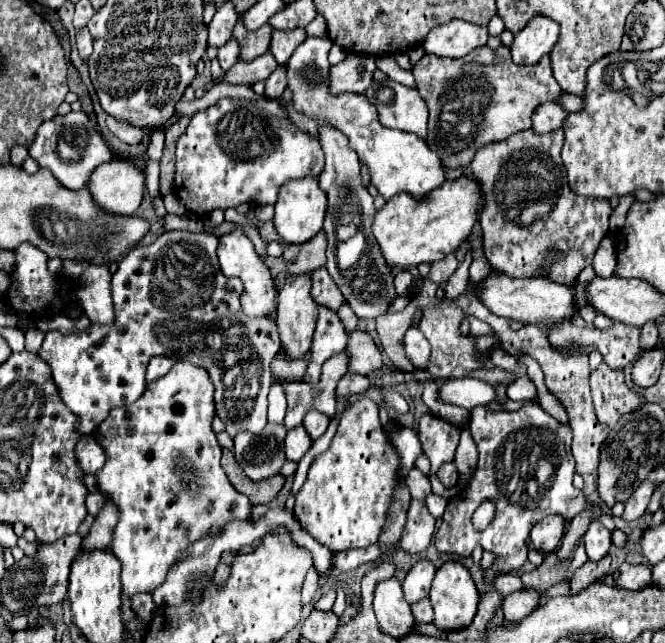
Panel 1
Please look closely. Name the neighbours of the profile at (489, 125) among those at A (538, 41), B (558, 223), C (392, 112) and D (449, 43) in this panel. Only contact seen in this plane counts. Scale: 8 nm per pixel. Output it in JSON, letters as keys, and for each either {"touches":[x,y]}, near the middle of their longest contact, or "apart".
{"A":{"touches":[525,64]},"B":{"touches":[497,142]},"C":{"touches":[427,109]},"D":{"touches":[455,57]}}

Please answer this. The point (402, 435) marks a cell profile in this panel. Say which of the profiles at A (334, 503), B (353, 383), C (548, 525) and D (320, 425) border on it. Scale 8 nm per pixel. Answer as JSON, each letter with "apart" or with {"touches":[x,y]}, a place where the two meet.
{"A":{"touches":[397,455]},"B":"apart","C":"apart","D":"apart"}

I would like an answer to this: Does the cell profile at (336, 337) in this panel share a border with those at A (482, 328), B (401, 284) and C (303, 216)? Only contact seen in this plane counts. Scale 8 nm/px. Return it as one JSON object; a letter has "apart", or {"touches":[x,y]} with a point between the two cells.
{"A":"apart","B":"apart","C":"apart"}

